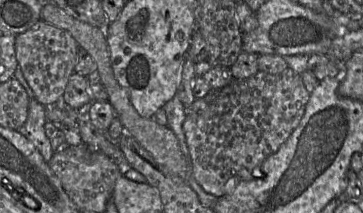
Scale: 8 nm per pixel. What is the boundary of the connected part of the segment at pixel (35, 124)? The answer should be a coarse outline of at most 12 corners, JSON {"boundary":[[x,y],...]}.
{"boundary":[[32,99],[27,120],[18,131],[44,160],[54,155],[45,132],[44,105]]}

